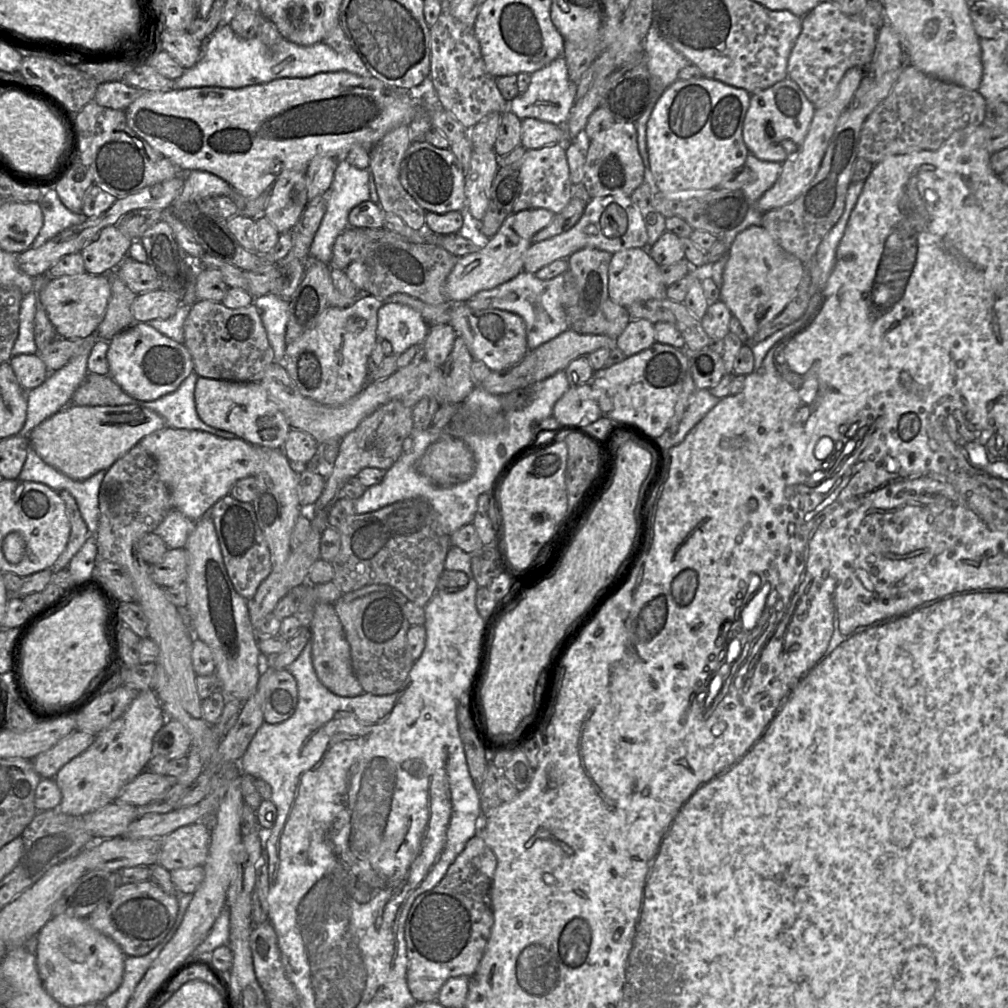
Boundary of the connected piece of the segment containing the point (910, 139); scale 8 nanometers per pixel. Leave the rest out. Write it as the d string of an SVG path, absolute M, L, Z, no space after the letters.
M909 65L899 76L890 94L864 121L860 132L857 158L865 159L875 165L892 155L937 150L956 130L983 124L985 113L985 99L977 90L969 90L950 82L941 81Z

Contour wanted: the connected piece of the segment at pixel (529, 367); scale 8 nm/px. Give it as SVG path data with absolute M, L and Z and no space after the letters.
M569 328L549 342L544 343L535 350L529 351L527 355L522 359L522 361L510 369L503 372L491 372L480 384L477 384L476 386L481 386L485 391L491 394L506 394L516 389L528 390L534 384L554 375L556 372L565 370L570 362L581 356L588 356L590 353L600 348L615 347L614 340L615 339L612 339L606 335L580 334Z

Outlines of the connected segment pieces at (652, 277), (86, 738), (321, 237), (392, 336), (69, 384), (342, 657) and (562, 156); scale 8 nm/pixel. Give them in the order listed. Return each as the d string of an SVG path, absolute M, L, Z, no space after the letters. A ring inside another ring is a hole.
M629 248L613 253L608 270L609 299L627 308L636 301L667 299L660 267L646 248Z
M75 730L32 759L36 772L42 778L54 778L65 764L87 750L95 737L96 735Z
M347 159L338 161L333 182L327 191L326 212L310 247L310 260L330 262L337 237L350 227L349 212L359 203L370 199L369 179L369 168L357 168L351 165Z
M388 302L378 310L378 338L388 340L396 355L423 342L429 331L430 327L422 315L408 305Z
M95 334L81 339L75 354L64 367L55 372L50 372L43 384L27 391L27 417L22 430L18 434L19 436L28 437L35 427L69 404L77 406L118 406L113 405L113 398L111 397L112 377L89 373L87 370L87 359L97 340L99 339Z
M317 603L309 626L312 641L312 664L319 681L333 694L355 697L364 692L356 678L350 655L350 646L333 604Z
M564 143L527 150L518 170L521 177L521 192L513 206L513 212L545 208L557 214L568 205L572 198L573 184L570 180L566 145Z

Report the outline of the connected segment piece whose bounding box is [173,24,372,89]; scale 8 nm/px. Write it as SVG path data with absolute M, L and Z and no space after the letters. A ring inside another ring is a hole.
M229 24L220 25L209 37L209 45L197 63L185 69L182 76L174 80L173 89L195 87L242 88L267 83L280 78L306 78L325 72L346 71L359 76L372 76L354 49L339 54L323 41L301 46L286 39L268 47L257 36L251 39L238 37Z

